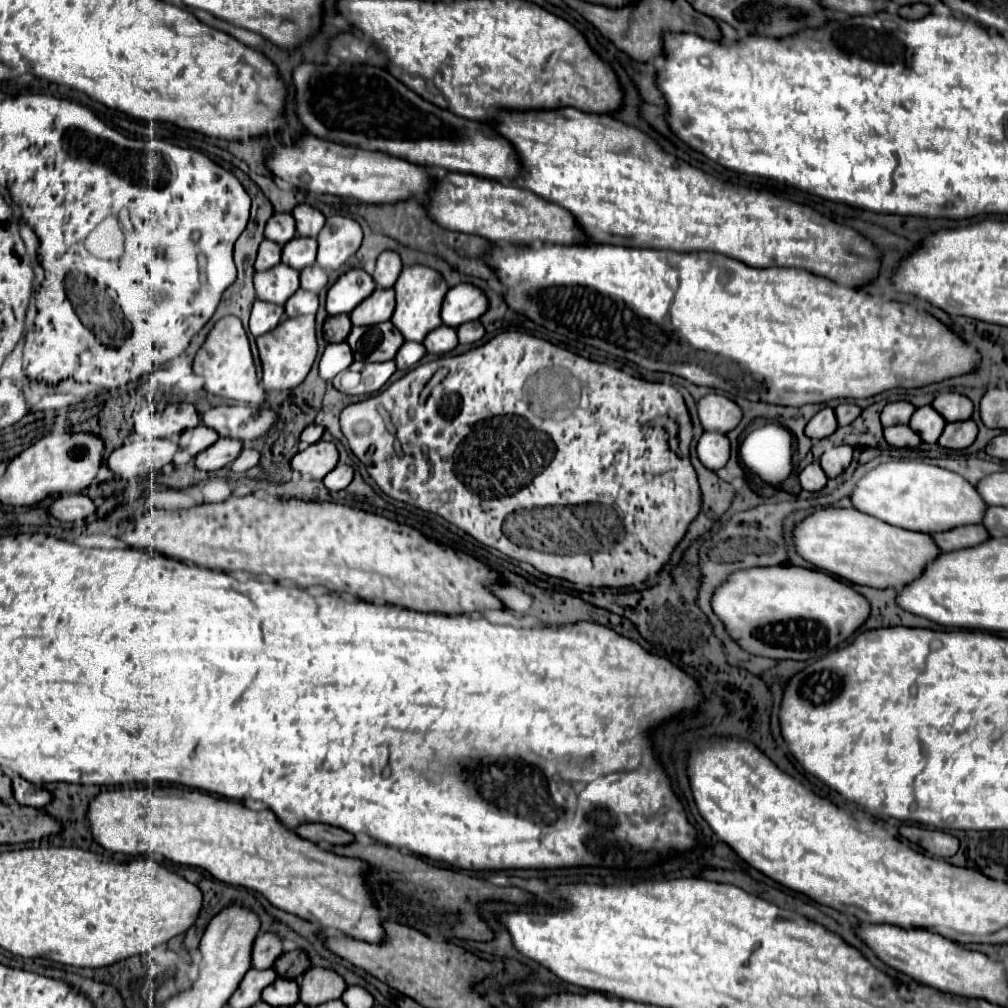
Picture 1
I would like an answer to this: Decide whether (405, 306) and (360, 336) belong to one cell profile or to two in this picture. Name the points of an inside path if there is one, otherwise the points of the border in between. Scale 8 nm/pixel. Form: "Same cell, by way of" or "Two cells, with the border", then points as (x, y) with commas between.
Two cells, with the border (390, 320), (400, 330), (400, 333), (402, 333), (402, 335), (404, 336), (405, 341)

